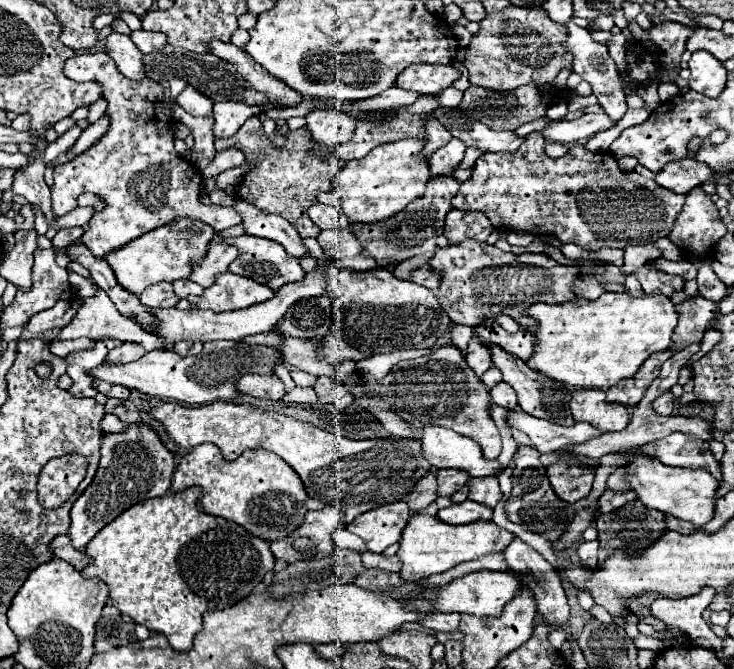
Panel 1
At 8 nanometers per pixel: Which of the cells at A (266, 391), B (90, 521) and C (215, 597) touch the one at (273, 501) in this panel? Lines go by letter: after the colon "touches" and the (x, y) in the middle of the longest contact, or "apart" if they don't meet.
A: apart
B: touches (172, 476)
C: touches (218, 515)

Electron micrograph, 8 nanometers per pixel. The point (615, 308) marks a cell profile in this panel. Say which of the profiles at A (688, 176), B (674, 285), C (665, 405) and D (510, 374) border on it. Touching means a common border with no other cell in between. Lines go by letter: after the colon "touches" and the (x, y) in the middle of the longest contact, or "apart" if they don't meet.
A: apart
B: touches (656, 293)
C: apart
D: touches (546, 375)

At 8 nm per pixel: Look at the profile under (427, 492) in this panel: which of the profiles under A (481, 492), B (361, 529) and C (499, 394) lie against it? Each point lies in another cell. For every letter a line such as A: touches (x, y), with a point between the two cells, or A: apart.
A: apart
B: touches (407, 506)
C: apart

